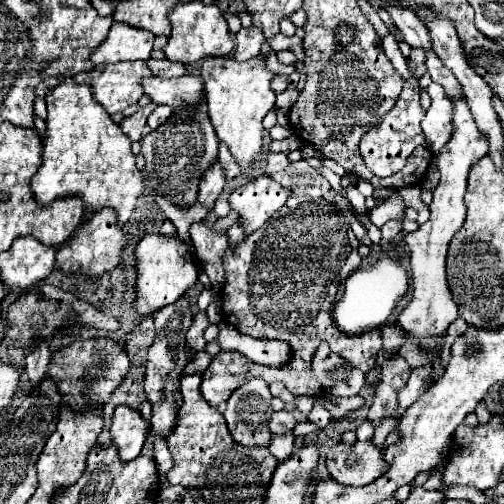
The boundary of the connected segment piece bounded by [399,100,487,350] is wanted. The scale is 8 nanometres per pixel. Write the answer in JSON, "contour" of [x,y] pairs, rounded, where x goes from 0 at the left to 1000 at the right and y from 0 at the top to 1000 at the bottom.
{"contour":[[[923,198],[903,202],[899,250],[903,250],[899,274],[863,310],[863,325],[875,341],[875,357],[871,357],[871,369],[859,377],[859,401],[851,409],[855,429],[843,444],[831,448],[827,460],[800,460],[800,476],[815,496],[819,591],[792,623],[792,647],[808,659],[812,671],[823,675],[831,690],[843,690],[843,694],[851,694],[851,683],[871,675],[883,663],[887,647],[907,631],[907,607],[895,591],[895,579],[887,575],[883,508],[887,508],[895,472],[923,440],[927,413],[919,401],[919,385],[923,385],[931,337],[938,333],[938,325],[946,325],[954,313],[966,310],[966,282],[958,282],[958,270],[950,266],[950,254],[942,250],[942,238]]]}

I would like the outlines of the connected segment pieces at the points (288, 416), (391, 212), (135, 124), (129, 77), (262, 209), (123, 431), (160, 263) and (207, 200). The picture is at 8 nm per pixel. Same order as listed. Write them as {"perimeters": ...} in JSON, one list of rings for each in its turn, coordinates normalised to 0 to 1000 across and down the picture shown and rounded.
{"perimeters":[[[[554,813],[542,817],[538,833],[534,833],[534,849],[542,861],[573,861],[585,845],[585,825],[573,813]]],[[[788,385],[788,393],[772,393],[772,397],[760,397],[752,401],[736,421],[732,421],[732,433],[744,448],[760,448],[768,437],[780,437],[780,433],[796,433],[796,421],[804,417],[804,405],[796,397],[796,389]]],[[[276,214],[268,226],[244,234],[244,242],[236,246],[244,266],[252,266],[260,274],[260,282],[276,282],[284,274],[284,254],[292,246],[292,218]]],[[[268,119],[268,123],[208,127],[196,151],[169,155],[165,163],[177,167],[185,194],[216,226],[228,226],[248,218],[252,210],[272,206],[272,198],[284,190],[284,175],[276,171],[276,159],[288,151],[300,151],[292,127]]],[[[514,349],[454,385],[458,417],[474,425],[470,444],[486,468],[514,456],[569,397],[577,381],[534,349]]],[[[252,806],[228,810],[220,833],[220,877],[232,885],[240,917],[260,917],[276,905],[296,853],[300,845],[280,829],[272,813]]],[[[315,464],[288,468],[268,492],[268,516],[272,516],[272,552],[268,552],[272,571],[264,615],[276,631],[292,631],[312,615],[319,615],[323,607],[351,599],[351,591],[359,591],[391,560],[391,532],[383,508],[351,468],[339,472]]],[[[427,321],[427,329],[419,329],[419,337],[411,337],[411,345],[403,349],[403,357],[395,365],[395,401],[411,417],[423,417],[427,397],[438,385],[442,369],[446,369],[446,345],[442,345],[435,321]]]]}

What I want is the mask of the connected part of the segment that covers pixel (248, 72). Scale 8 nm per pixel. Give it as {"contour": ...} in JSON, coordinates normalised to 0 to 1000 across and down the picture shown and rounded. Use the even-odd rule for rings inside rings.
{"contour":[[[526,79],[514,115],[498,115],[490,123],[470,123],[454,115],[411,115],[403,123],[399,151],[407,159],[411,202],[419,198],[419,242],[431,262],[431,274],[450,286],[458,310],[478,329],[478,337],[494,337],[506,329],[522,290],[522,250],[518,238],[546,210],[546,183],[538,179],[542,143],[526,131],[526,111],[538,93]]]}

